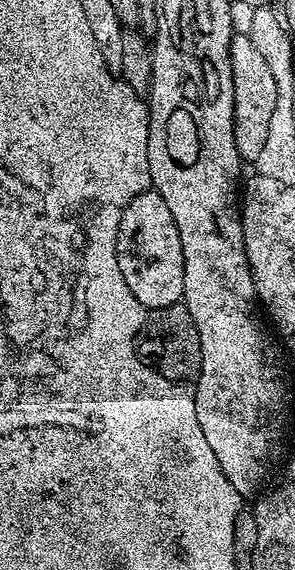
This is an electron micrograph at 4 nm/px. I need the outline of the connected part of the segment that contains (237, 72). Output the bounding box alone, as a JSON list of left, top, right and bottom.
[230,34,278,161]

